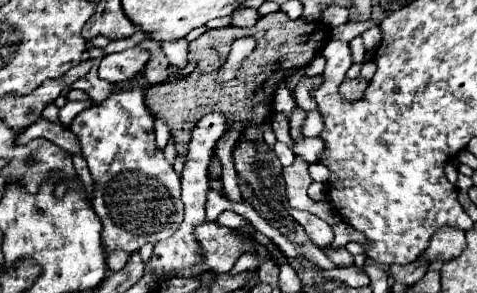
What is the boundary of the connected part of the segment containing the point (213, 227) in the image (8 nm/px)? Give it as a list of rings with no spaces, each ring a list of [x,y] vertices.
[[[203,222],[194,230],[194,238],[200,244],[202,256],[206,256],[202,268],[212,274],[226,274],[236,264],[240,254],[252,250],[252,240],[238,238],[236,230],[222,228],[214,222]]]

